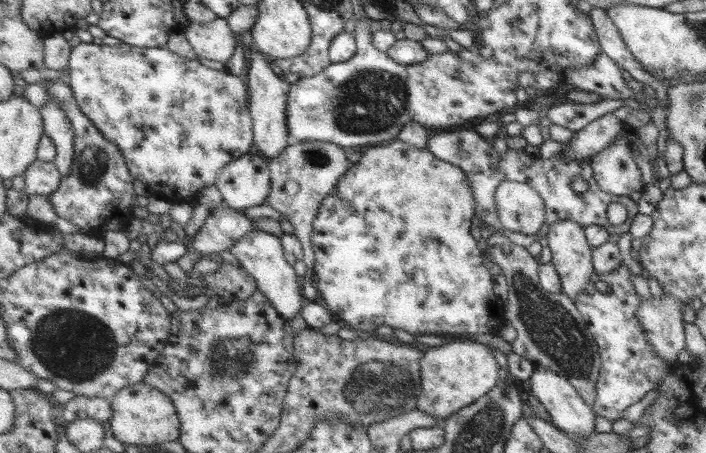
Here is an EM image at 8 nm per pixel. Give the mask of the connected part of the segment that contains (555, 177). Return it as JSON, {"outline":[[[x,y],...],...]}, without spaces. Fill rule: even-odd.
{"outline":[[[462,127],[454,129],[452,132],[440,132],[430,137],[428,149],[445,162],[450,162],[455,166],[461,167],[467,174],[474,190],[476,214],[486,225],[490,225],[505,236],[508,236],[515,244],[529,248],[540,237],[546,237],[550,234],[551,226],[555,222],[562,220],[572,220],[581,224],[583,227],[597,224],[603,226],[611,235],[621,235],[627,233],[630,229],[630,223],[633,217],[637,216],[637,205],[623,195],[609,194],[599,186],[594,175],[593,167],[589,161],[575,160],[568,158],[564,153],[558,153],[548,159],[538,157],[529,157],[523,151],[507,149],[505,153],[499,153],[493,148],[491,140],[486,139],[475,129]],[[575,176],[580,176],[588,182],[588,189],[584,193],[577,193],[571,188],[571,180]],[[506,181],[529,182],[533,188],[539,190],[539,194],[545,198],[547,204],[547,222],[542,227],[542,231],[536,235],[527,235],[521,232],[515,232],[503,227],[502,220],[498,215],[496,202],[496,193],[499,186]],[[611,203],[621,203],[627,211],[627,218],[621,226],[613,226],[608,219],[608,208]]]}

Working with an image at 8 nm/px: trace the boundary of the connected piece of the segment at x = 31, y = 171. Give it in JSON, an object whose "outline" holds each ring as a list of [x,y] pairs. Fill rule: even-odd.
{"outline":[[[38,159],[26,170],[26,190],[30,195],[51,195],[60,186],[62,174],[54,162]]]}

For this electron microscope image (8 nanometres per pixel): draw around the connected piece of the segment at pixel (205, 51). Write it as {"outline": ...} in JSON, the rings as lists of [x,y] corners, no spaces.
{"outline":[[[225,18],[211,23],[189,21],[184,28],[186,37],[201,59],[215,60],[226,65],[235,54],[237,38]]]}

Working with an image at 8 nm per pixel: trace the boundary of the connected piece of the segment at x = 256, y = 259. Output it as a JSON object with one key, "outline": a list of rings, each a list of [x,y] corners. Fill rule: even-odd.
{"outline":[[[251,231],[240,238],[229,250],[238,262],[258,282],[258,292],[266,294],[274,307],[286,319],[293,320],[297,314],[301,314],[306,298],[301,291],[301,278],[296,273],[296,268],[285,260],[285,252],[282,239],[267,231]]]}

